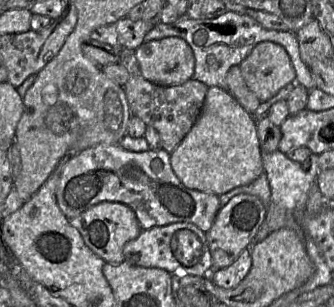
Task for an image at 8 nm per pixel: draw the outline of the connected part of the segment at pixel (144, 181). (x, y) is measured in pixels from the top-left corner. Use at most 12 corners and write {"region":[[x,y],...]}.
{"region":[[98,144],[62,161],[68,219],[129,206],[142,229],[189,222],[206,233],[218,195],[190,189],[164,148]]}

